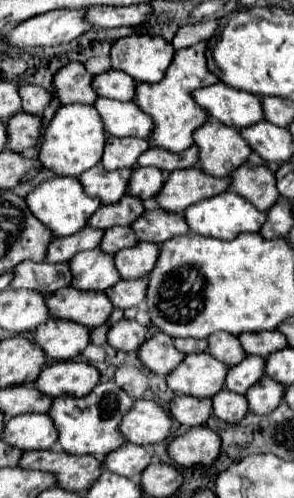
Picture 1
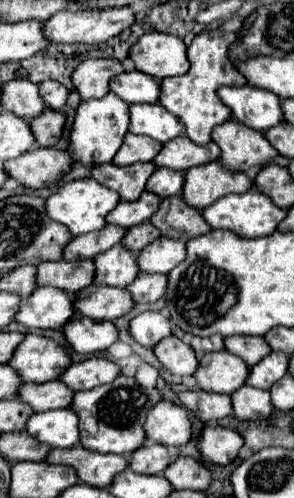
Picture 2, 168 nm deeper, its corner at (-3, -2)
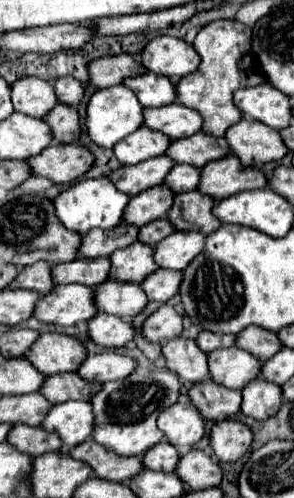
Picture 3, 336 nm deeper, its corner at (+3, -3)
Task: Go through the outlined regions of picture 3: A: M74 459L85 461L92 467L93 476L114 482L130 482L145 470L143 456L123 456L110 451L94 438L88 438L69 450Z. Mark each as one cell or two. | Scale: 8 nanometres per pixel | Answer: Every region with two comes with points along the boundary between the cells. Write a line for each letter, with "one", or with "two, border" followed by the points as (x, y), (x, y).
A: one

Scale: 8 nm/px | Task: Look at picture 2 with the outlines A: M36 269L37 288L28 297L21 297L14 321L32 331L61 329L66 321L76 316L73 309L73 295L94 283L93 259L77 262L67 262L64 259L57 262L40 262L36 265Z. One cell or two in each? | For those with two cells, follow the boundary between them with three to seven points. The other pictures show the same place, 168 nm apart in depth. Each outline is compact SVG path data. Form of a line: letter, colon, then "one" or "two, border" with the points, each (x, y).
A: two, border (37, 287), (51, 285), (68, 291), (72, 295)

